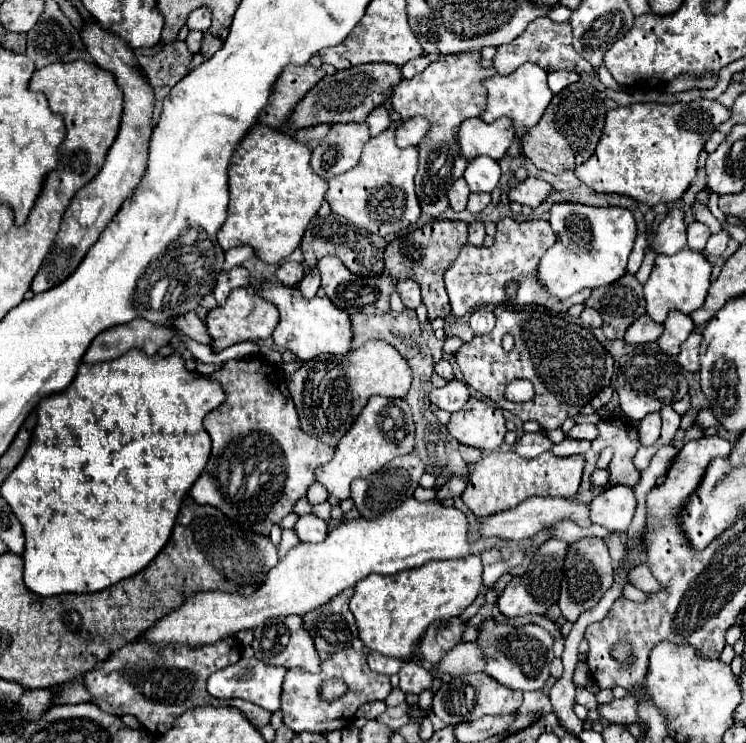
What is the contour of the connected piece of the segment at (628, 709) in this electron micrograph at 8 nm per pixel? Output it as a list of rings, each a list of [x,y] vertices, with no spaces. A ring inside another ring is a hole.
[[[630,694],[624,700],[612,700],[610,704],[604,704],[602,708],[596,708],[600,718],[606,722],[618,722],[618,724],[632,724],[636,722],[636,710],[634,710],[634,694]]]

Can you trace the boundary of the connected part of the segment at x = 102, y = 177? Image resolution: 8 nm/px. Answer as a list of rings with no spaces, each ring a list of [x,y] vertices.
[[[98,22],[84,24],[82,30],[80,30],[80,36],[82,36],[82,42],[86,44],[86,50],[96,60],[96,64],[100,68],[108,70],[108,72],[114,72],[116,82],[124,92],[122,126],[120,126],[120,132],[116,136],[116,142],[108,150],[106,162],[104,162],[102,170],[98,172],[98,176],[90,184],[86,184],[72,198],[70,206],[66,208],[58,238],[56,238],[56,242],[52,246],[52,252],[42,262],[42,268],[38,270],[38,274],[32,280],[30,290],[34,294],[46,292],[46,290],[58,286],[60,282],[64,282],[78,268],[78,264],[86,256],[88,248],[98,240],[98,236],[102,234],[106,224],[116,216],[116,212],[122,206],[122,202],[138,186],[138,180],[142,178],[144,168],[146,168],[146,160],[148,160],[148,140],[152,136],[150,120],[152,120],[152,112],[154,112],[152,86],[146,82],[144,74],[138,70],[132,50],[124,44],[124,40],[120,36],[116,36],[110,30],[104,30]]]

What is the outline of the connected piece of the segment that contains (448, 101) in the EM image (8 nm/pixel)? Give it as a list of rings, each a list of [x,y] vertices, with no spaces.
[[[480,50],[460,52],[460,54],[446,54],[440,60],[430,62],[428,68],[416,74],[410,80],[402,80],[392,92],[392,106],[400,112],[402,120],[410,116],[426,116],[430,122],[428,134],[418,144],[420,152],[420,168],[416,174],[416,196],[420,200],[420,208],[424,214],[440,218],[444,210],[448,210],[448,190],[454,180],[458,180],[468,160],[460,152],[458,144],[458,128],[464,120],[476,118],[486,108],[486,88],[482,80],[492,76],[492,68],[482,66]]]

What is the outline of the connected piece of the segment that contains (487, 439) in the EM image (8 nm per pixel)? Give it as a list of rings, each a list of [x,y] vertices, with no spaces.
[[[470,398],[460,412],[452,414],[446,428],[460,444],[492,452],[502,444],[504,424],[506,418],[502,416],[502,410],[492,408],[478,398]]]

